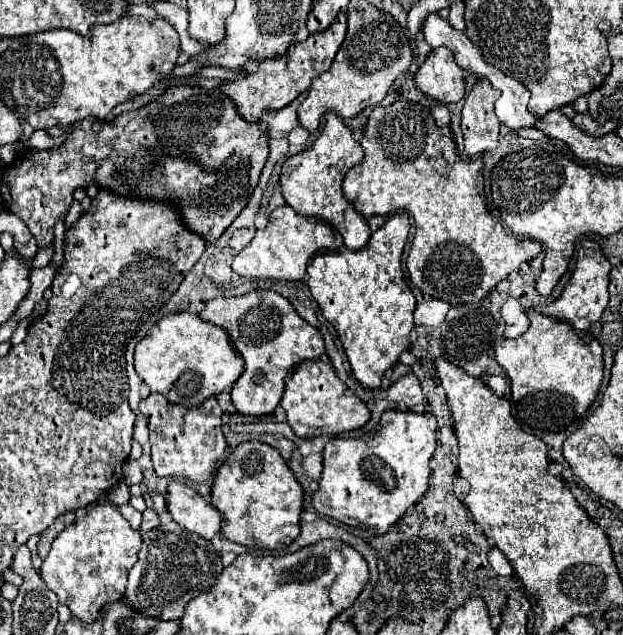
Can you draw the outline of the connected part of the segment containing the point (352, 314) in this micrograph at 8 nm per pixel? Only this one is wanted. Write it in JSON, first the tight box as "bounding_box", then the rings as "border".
{"bounding_box":[309,211,415,389],"border":[[[397,211],[389,215],[389,219],[371,235],[369,243],[359,249],[351,251],[347,247],[339,247],[335,251],[325,251],[317,253],[309,261],[309,289],[317,305],[321,307],[321,315],[337,329],[339,341],[349,357],[349,365],[353,369],[353,375],[367,387],[375,389],[381,385],[381,377],[387,369],[391,369],[399,355],[411,347],[409,333],[415,327],[413,323],[413,311],[415,311],[415,297],[411,289],[407,287],[403,279],[403,269],[401,269],[401,255],[403,247],[407,243],[409,235],[409,215],[405,211]]]}

